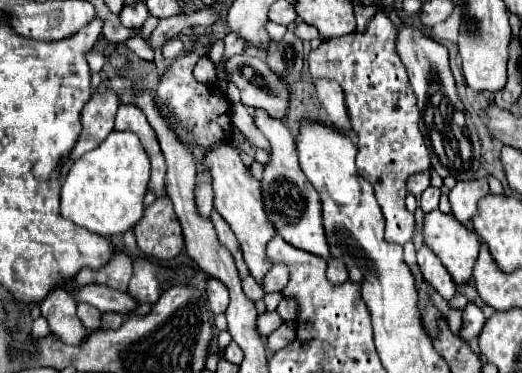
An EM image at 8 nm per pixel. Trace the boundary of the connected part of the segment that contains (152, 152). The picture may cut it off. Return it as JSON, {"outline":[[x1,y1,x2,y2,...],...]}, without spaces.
{"outline":[[120,105,114,129,118,129,118,131,130,129,130,131,134,131,140,137,140,141,142,141,148,157,150,157,150,163,152,163,152,177,150,177,150,185,148,187,156,193,156,197,166,195,164,193,166,165,164,165,164,157,162,157,158,139,154,135,154,129,146,121,146,115,136,105]]}

